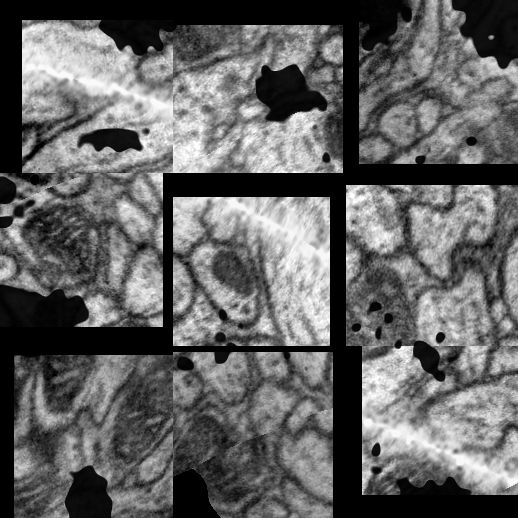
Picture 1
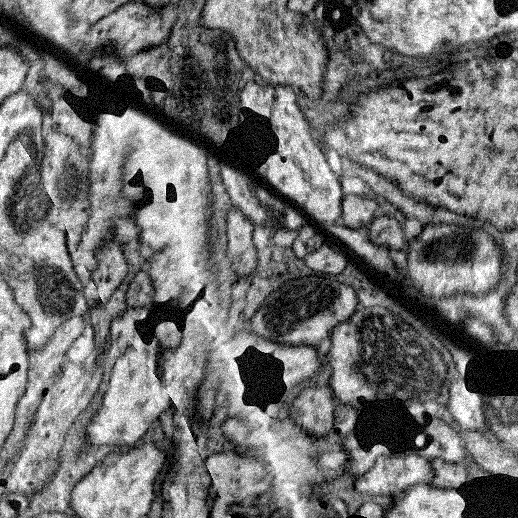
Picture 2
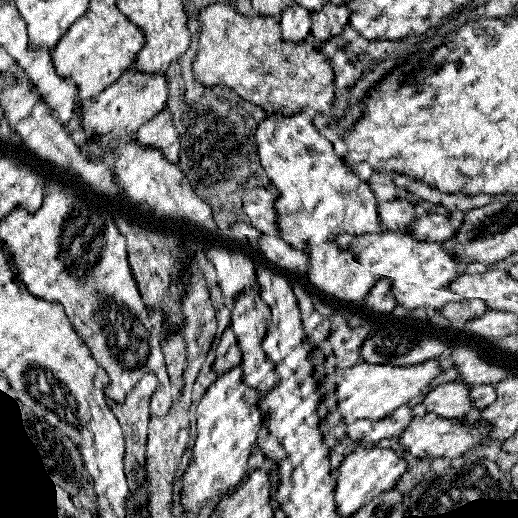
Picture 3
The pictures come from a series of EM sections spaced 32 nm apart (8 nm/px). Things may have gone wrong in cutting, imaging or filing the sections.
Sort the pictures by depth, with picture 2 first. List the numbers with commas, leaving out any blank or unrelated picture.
2, 3, 1

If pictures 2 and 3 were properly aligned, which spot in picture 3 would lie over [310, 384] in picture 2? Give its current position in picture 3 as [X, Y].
[443, 383]

